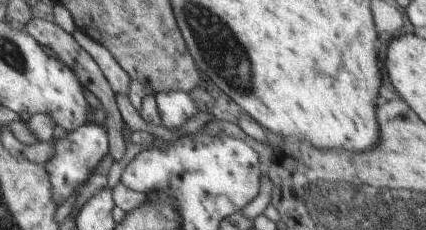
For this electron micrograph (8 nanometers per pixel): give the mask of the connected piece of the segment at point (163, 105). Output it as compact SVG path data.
M186 92L155 93L159 117L163 125L169 129L176 129L199 110Z

